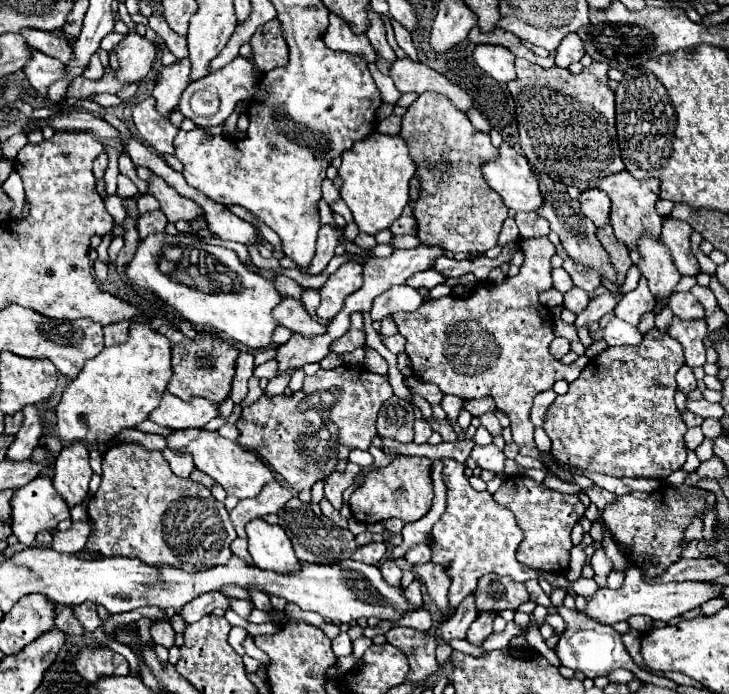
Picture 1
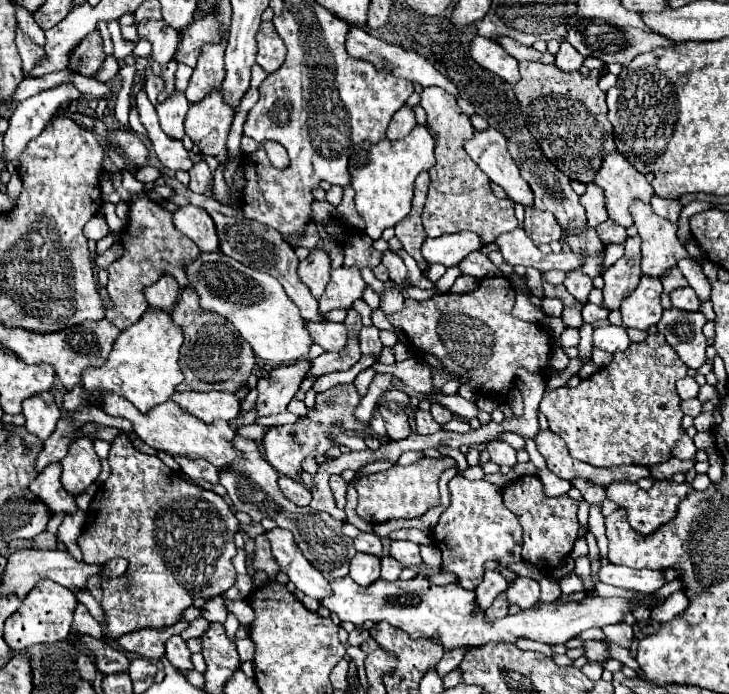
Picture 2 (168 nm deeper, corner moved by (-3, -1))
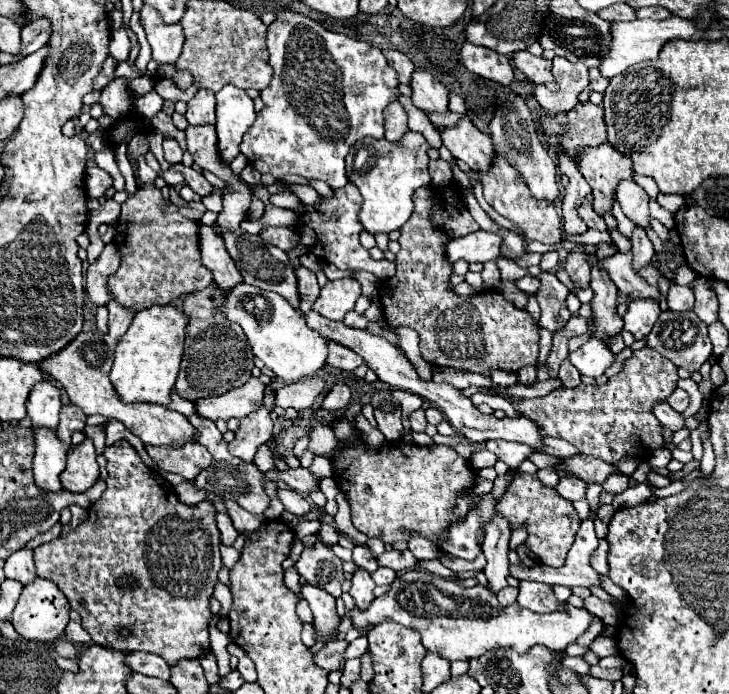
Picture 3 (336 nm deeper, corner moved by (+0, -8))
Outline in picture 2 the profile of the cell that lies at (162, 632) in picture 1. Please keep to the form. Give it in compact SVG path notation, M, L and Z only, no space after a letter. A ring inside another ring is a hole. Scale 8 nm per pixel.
M172 635L168 641L166 641L166 657L168 661L178 669L178 671L184 671L184 669L192 669L192 663L190 663L190 651L184 643L184 639L180 635Z

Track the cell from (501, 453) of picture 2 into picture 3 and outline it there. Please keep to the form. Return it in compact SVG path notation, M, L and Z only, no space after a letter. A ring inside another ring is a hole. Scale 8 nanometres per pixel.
M497 440L497 442L487 442L487 450L495 452L499 456L499 460L503 460L509 468L517 468L523 460L527 460L535 450L529 448L527 444L519 444L519 442L505 442L505 440Z

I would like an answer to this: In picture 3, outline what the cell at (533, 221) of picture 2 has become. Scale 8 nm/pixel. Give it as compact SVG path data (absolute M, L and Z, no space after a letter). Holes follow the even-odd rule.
M495 154L491 168L487 172L479 174L479 180L483 184L483 196L485 200L507 220L511 220L513 224L519 226L519 230L529 238L529 240L537 240L541 244L557 244L561 242L561 216L557 214L555 206L551 202L541 202L535 200L527 188L527 184L523 182L523 176L501 156Z

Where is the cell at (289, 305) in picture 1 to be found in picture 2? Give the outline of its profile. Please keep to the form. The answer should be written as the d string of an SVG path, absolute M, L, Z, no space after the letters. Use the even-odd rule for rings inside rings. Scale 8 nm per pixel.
M304 321L312 341L326 351L338 351L346 345L346 327L342 323L326 323L326 321Z

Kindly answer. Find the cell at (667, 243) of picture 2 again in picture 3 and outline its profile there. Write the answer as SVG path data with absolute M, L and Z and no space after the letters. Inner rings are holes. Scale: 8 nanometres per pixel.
M621 180L617 186L617 198L627 218L631 218L641 228L649 226L649 208L647 208L649 196L637 182Z

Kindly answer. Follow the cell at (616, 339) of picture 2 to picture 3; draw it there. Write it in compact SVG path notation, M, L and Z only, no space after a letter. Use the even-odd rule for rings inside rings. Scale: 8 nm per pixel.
M591 338L579 350L569 352L567 360L579 370L581 376L599 378L607 370L607 366L611 366L611 362L615 360L615 354L601 340Z

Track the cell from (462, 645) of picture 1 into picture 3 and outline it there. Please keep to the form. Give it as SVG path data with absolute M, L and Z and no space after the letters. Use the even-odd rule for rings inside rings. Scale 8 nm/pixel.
M331 640L331 642L327 642L327 644L313 656L313 660L315 660L315 664L317 664L319 668L323 668L323 670L327 670L327 672L337 670L339 664L343 662L343 652L345 652L345 648L347 648L347 642L345 642L345 640Z

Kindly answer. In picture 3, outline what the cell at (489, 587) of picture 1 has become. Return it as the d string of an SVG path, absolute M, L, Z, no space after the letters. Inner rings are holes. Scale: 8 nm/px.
M521 582L517 602L531 612L557 612L565 608L565 602L559 602L547 584L539 582Z

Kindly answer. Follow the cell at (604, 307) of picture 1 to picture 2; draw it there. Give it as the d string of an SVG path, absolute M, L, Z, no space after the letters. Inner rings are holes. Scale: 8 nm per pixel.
M638 235L636 237L628 237L624 243L626 253L604 271L604 307L608 311L616 311L620 309L622 301L636 289L636 285L640 283L642 271L638 269L638 249L640 249L640 241Z

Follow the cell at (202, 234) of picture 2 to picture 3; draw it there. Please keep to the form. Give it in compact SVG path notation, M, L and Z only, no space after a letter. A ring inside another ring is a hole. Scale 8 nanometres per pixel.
M201 224L199 232L201 232L203 264L213 272L215 284L219 284L219 288L227 294L237 284L243 282L243 276L237 270L237 266L231 260L231 256L227 254L227 250L223 248L223 238L215 232L215 228Z

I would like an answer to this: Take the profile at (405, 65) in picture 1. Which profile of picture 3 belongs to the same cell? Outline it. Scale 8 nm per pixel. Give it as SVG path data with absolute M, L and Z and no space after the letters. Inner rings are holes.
M383 50L383 54L387 56L389 64L397 70L397 80L403 82L403 84L409 84L409 78L411 78L411 72L413 72L411 60L405 54L401 54L399 50Z

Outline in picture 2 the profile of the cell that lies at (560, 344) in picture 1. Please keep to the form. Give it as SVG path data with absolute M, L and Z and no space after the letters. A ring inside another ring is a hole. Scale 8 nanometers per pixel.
M564 329L564 333L556 339L560 343L560 347L568 349L568 347L576 347L578 341L580 341L580 335L576 329Z

